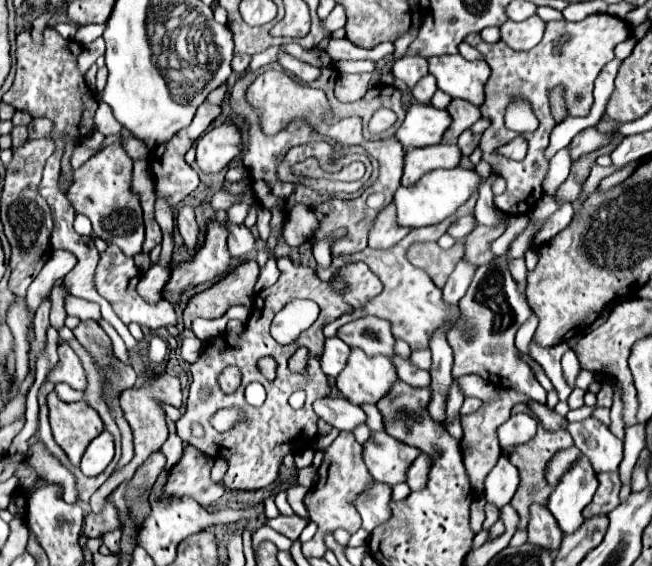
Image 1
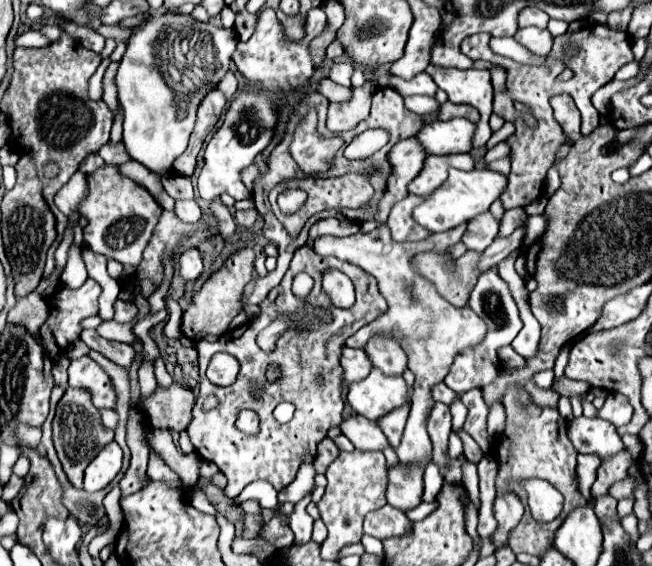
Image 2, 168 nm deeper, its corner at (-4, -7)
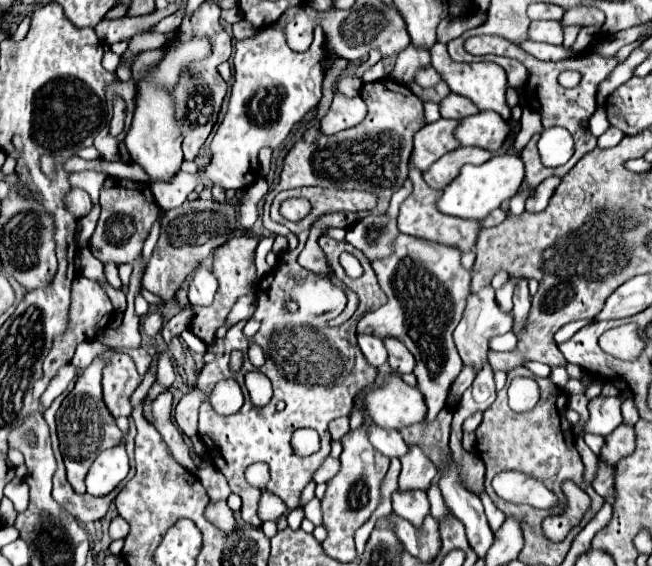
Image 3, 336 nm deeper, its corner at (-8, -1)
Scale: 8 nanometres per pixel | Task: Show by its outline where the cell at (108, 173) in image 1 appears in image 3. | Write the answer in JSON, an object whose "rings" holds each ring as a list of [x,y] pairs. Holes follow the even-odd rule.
{"rings":[[[108,177],[108,181],[100,189],[100,203],[102,203],[102,213],[96,231],[90,239],[92,255],[102,263],[114,263],[114,265],[134,263],[134,259],[142,251],[144,239],[148,237],[152,223],[158,217],[158,205],[154,201],[150,185]]]}

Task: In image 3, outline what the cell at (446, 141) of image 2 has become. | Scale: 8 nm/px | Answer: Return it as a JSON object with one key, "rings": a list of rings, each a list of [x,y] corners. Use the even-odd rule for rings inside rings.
{"rings":[[[480,111],[460,121],[456,129],[456,139],[460,141],[460,145],[474,145],[494,153],[502,147],[510,131],[512,131],[510,123],[504,121],[498,113]]]}

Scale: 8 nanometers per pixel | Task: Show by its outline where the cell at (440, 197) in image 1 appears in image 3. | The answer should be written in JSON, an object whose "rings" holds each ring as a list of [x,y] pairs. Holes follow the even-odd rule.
{"rings":[[[494,155],[482,165],[464,165],[460,175],[444,189],[442,199],[438,201],[438,209],[442,213],[454,217],[468,217],[468,219],[484,219],[488,213],[498,209],[504,201],[512,199],[518,193],[518,187],[524,179],[524,163],[518,155]]]}

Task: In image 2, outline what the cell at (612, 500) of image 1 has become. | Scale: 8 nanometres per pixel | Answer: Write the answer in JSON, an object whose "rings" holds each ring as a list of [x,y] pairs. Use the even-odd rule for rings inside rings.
{"rings":[[[626,449],[620,455],[616,455],[616,459],[604,459],[598,469],[598,477],[592,485],[592,497],[598,499],[598,497],[608,495],[608,491],[614,483],[626,479],[630,463],[632,463],[632,457]]]}

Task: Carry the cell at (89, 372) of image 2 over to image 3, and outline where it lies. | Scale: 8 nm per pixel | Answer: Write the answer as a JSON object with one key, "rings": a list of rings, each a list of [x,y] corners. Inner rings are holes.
{"rings":[[[106,351],[102,355],[108,361],[102,379],[104,403],[112,417],[130,417],[130,395],[136,391],[142,377],[138,377],[136,365],[130,355],[118,351]]]}

